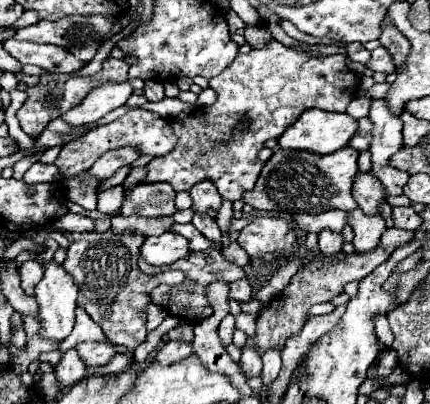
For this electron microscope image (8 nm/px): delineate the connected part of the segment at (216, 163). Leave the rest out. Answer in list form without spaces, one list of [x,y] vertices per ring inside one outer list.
[[[270,39],[262,49],[252,49],[246,55],[238,55],[218,77],[210,79],[210,87],[218,93],[218,99],[210,107],[196,107],[186,117],[176,117],[172,121],[172,129],[178,137],[178,145],[170,155],[162,155],[152,159],[146,175],[146,183],[166,181],[172,183],[174,191],[190,191],[190,187],[202,179],[212,179],[224,199],[238,201],[244,191],[250,191],[260,175],[262,161],[258,161],[258,151],[262,143],[268,139],[276,139],[282,131],[292,125],[302,111],[306,109],[324,109],[334,113],[344,113],[346,105],[358,93],[356,75],[346,67],[344,55],[330,57],[312,57],[302,51],[294,51]]]

